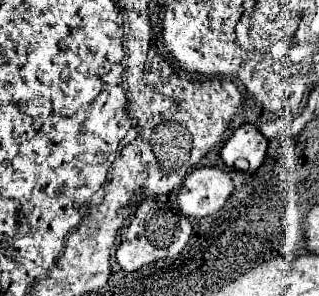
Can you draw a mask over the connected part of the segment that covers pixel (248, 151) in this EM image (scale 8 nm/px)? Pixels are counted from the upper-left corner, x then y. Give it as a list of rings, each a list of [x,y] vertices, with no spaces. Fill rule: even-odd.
[[[241,125],[225,141],[221,149],[221,159],[225,161],[225,165],[233,167],[235,159],[243,157],[249,161],[249,171],[255,171],[263,163],[265,151],[267,151],[267,139],[259,133],[259,129],[255,125]]]

